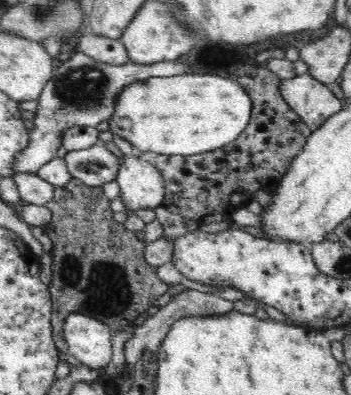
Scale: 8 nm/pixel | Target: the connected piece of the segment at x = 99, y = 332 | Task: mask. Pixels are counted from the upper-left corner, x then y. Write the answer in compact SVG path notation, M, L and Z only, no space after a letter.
M73 313L64 323L64 334L67 344L67 353L78 363L85 364L95 371L103 369L111 357L111 329L103 323L97 323L91 317Z

